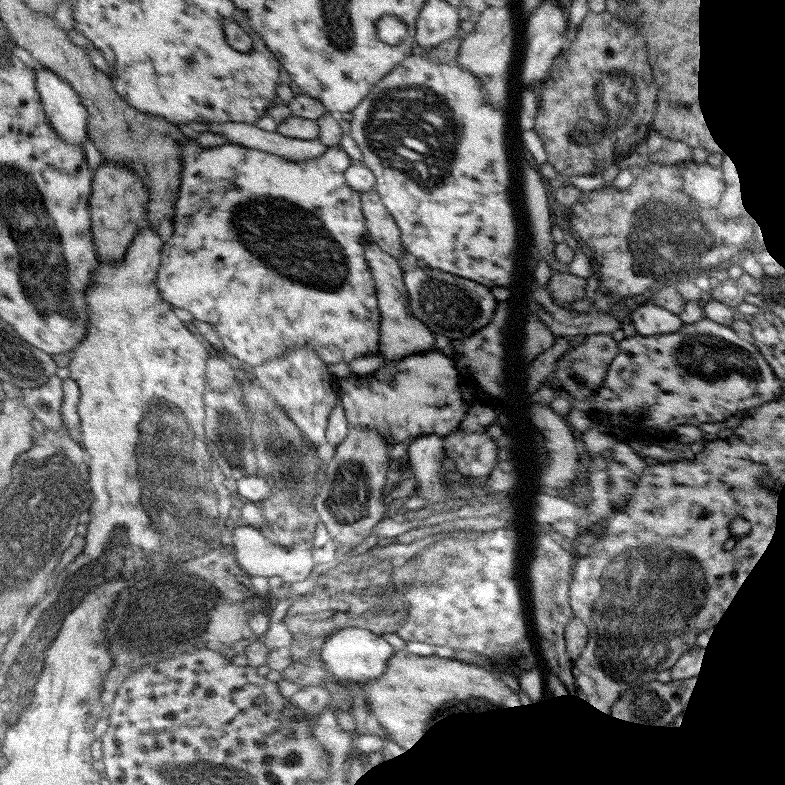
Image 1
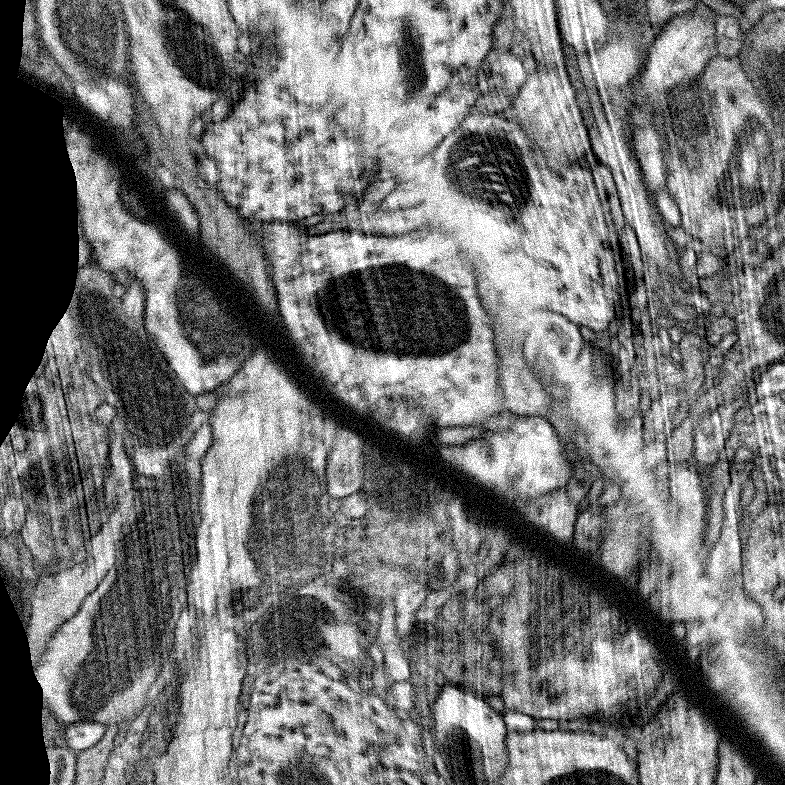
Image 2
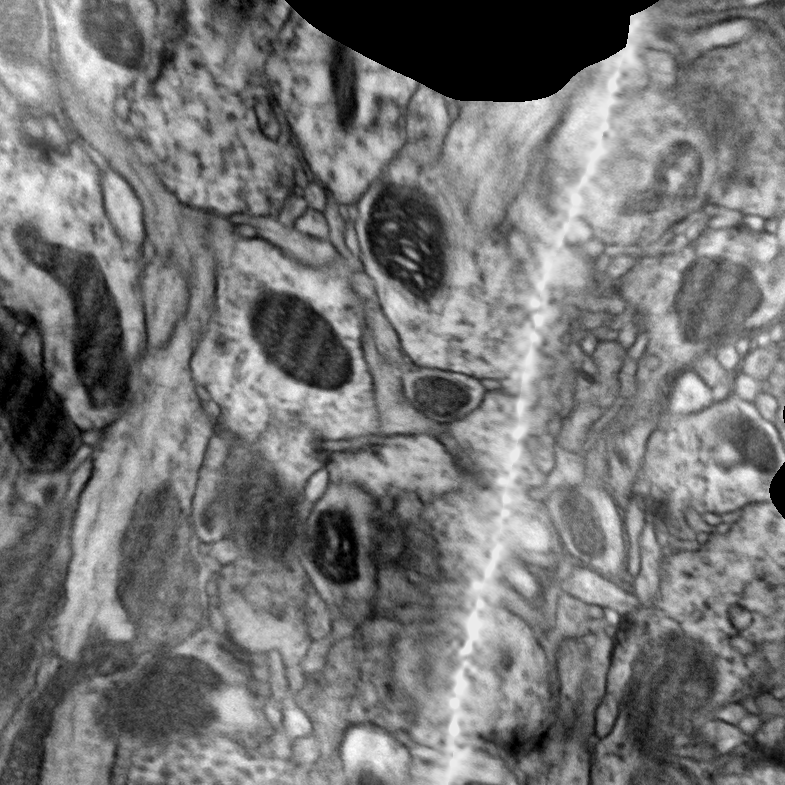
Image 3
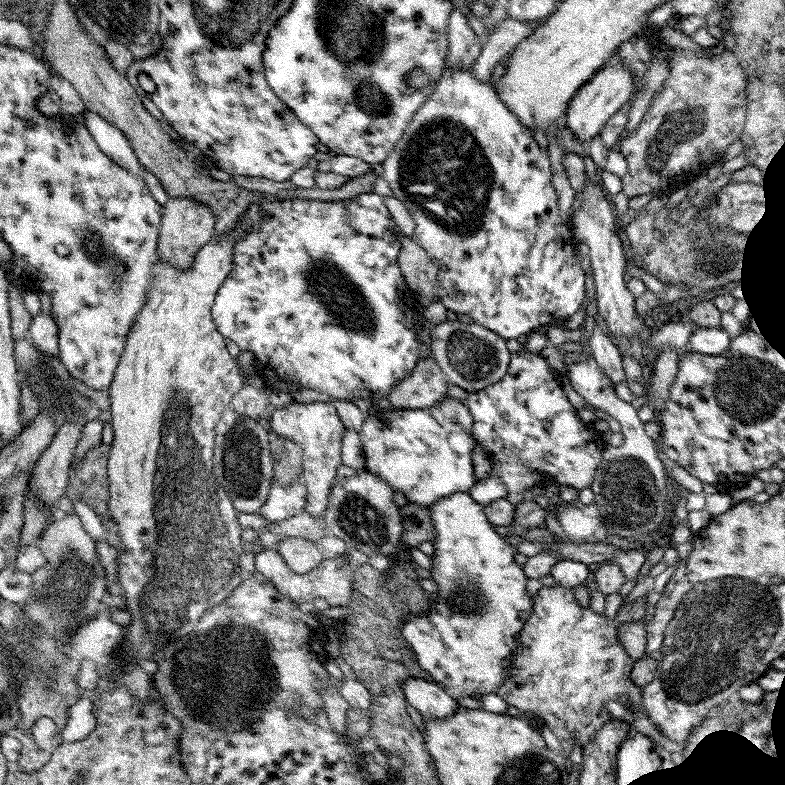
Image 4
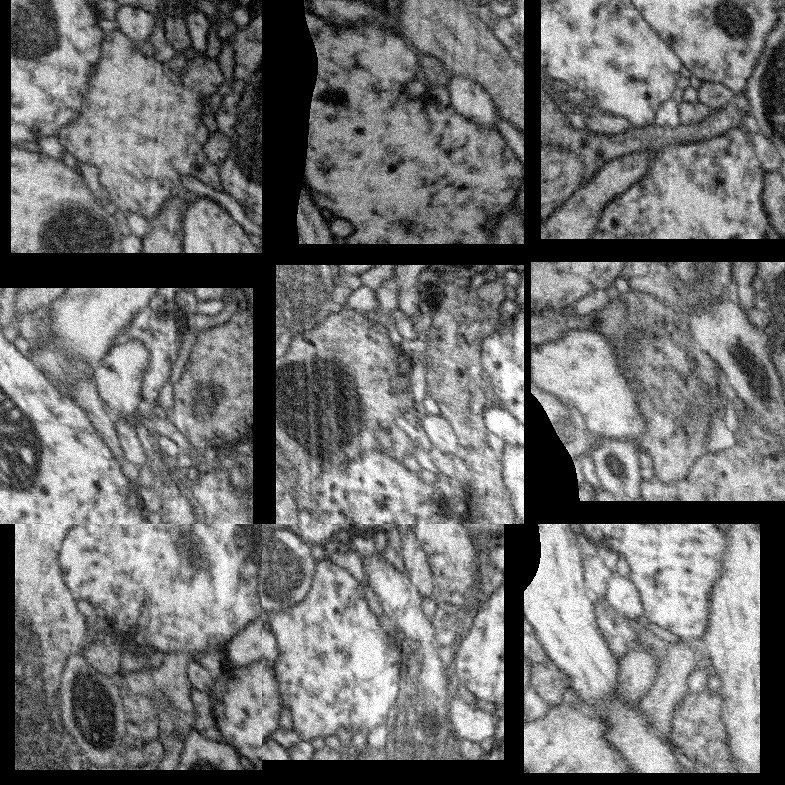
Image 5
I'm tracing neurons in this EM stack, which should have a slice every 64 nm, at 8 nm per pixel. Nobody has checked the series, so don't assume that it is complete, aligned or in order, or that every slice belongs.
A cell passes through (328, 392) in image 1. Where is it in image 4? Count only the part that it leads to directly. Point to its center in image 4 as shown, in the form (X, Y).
(317, 428)

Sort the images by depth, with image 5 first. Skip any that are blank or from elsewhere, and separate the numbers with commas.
5, 4, 1, 3, 2

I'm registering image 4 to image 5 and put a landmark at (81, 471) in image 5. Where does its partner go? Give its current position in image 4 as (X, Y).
(525, 211)

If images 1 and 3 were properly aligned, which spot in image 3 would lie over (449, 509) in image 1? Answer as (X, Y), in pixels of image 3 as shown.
(445, 592)

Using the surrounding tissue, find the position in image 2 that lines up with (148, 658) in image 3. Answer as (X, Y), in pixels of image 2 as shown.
(274, 598)

